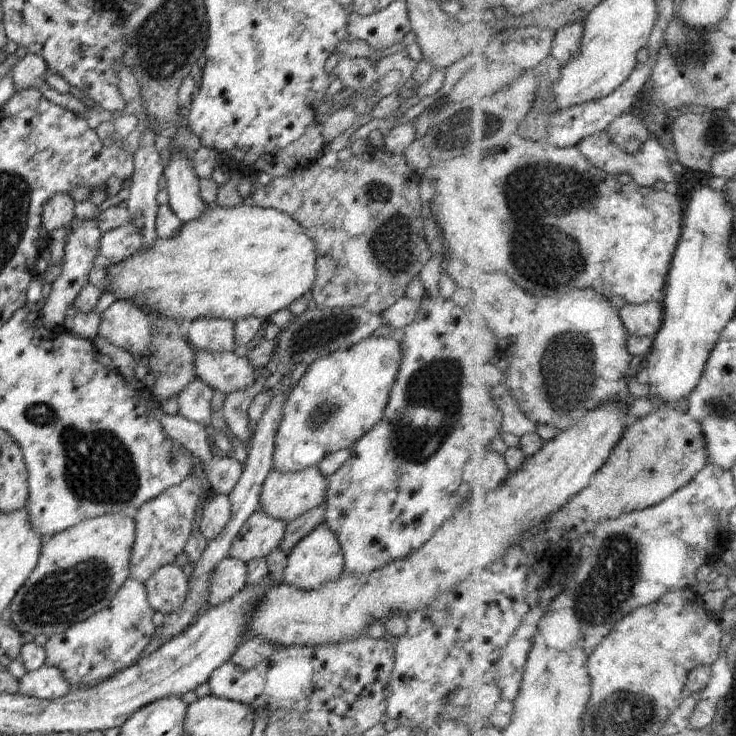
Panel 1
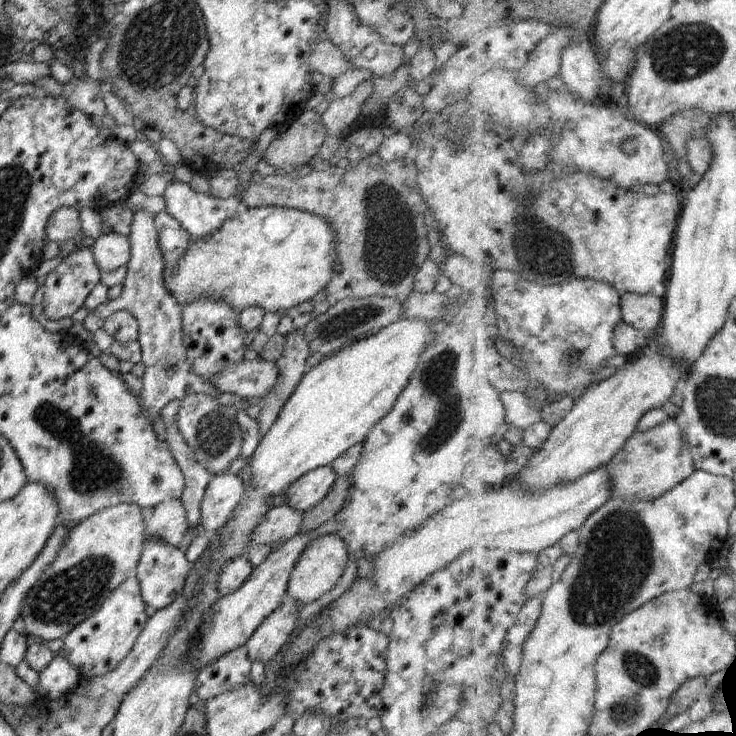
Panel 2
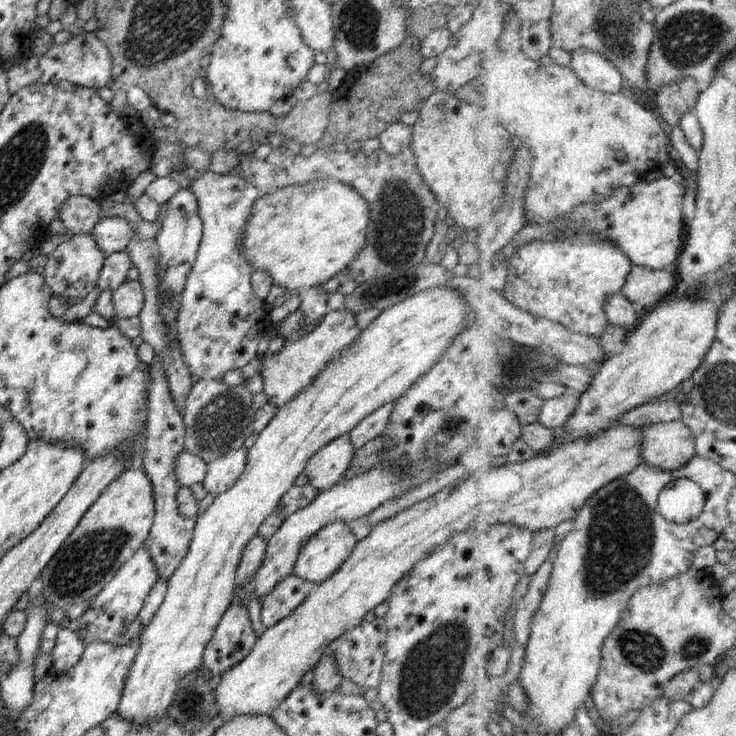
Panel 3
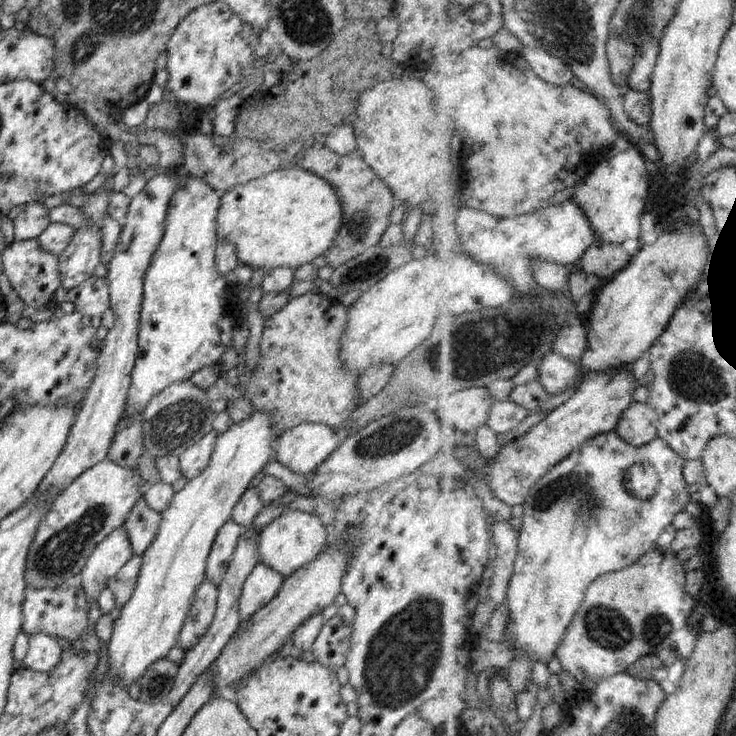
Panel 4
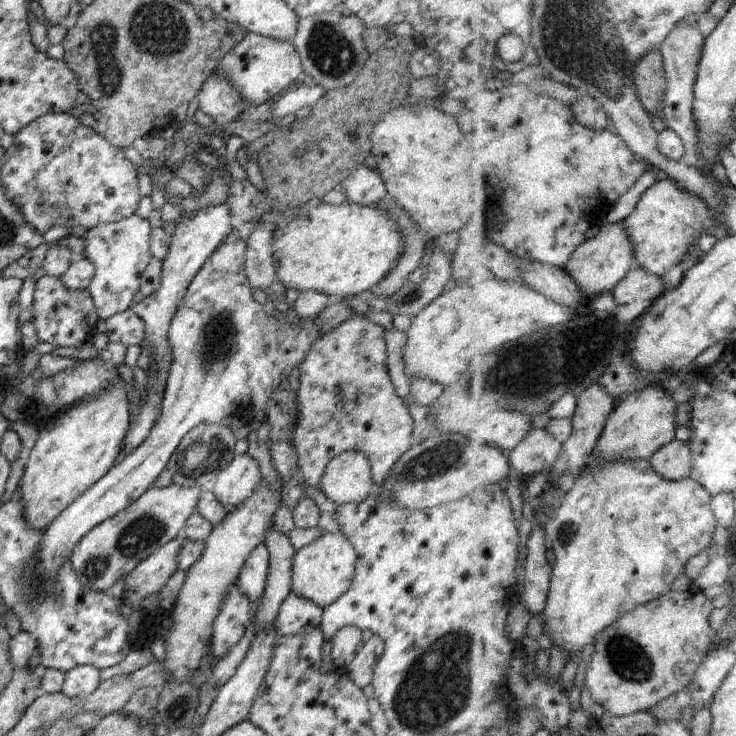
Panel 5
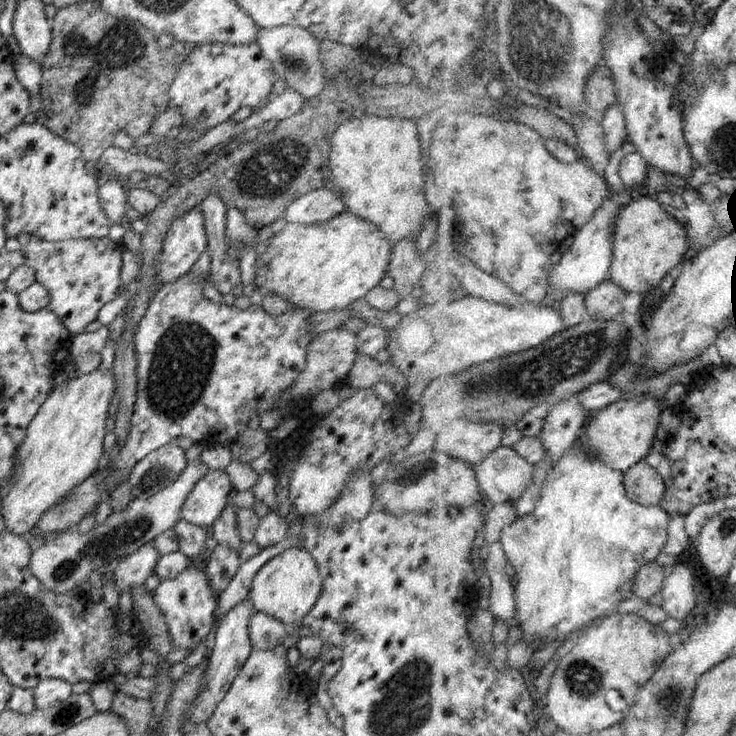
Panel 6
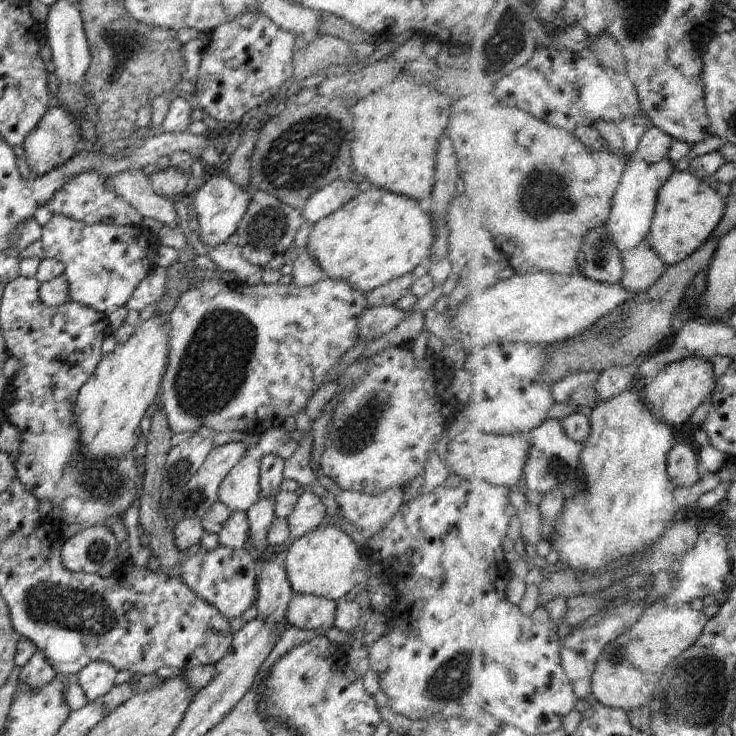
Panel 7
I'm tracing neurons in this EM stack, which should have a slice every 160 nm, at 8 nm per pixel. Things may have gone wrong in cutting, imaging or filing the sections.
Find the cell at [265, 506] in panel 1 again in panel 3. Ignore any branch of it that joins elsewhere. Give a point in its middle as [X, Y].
[329, 466]

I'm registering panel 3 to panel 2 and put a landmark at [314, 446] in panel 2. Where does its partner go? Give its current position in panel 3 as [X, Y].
[320, 425]

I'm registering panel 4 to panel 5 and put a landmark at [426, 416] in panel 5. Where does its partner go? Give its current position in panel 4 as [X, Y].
[394, 383]

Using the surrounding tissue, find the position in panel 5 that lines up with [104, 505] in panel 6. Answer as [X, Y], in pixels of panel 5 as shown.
[140, 491]

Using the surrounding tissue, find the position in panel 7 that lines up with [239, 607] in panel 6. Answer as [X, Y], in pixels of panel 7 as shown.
[277, 591]

